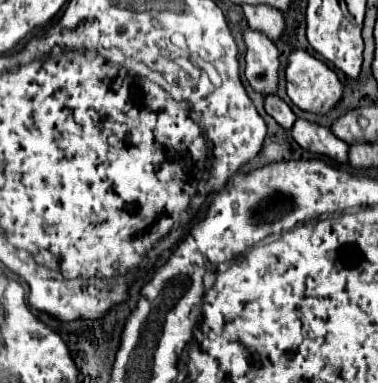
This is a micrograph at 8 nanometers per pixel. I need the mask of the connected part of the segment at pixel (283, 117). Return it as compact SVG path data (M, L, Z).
M270 94L264 96L264 108L282 128L288 128L288 130L292 128L296 116L294 116L292 108L280 96L270 96Z

